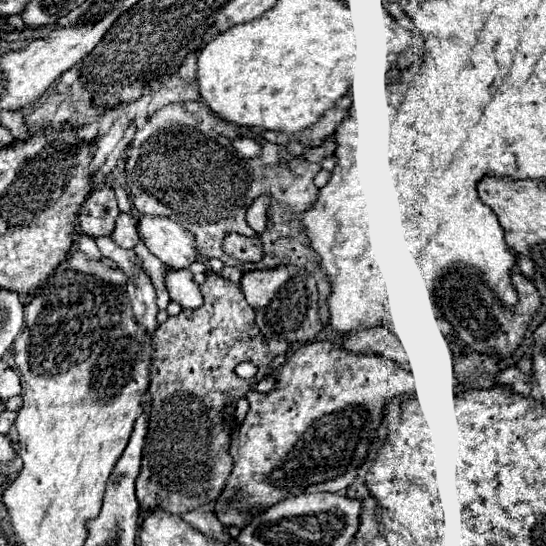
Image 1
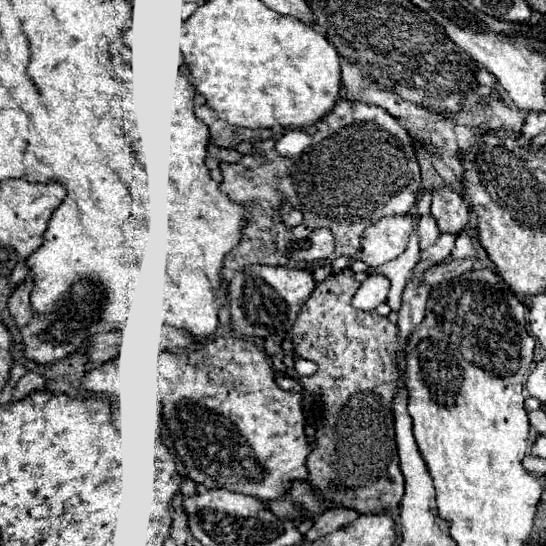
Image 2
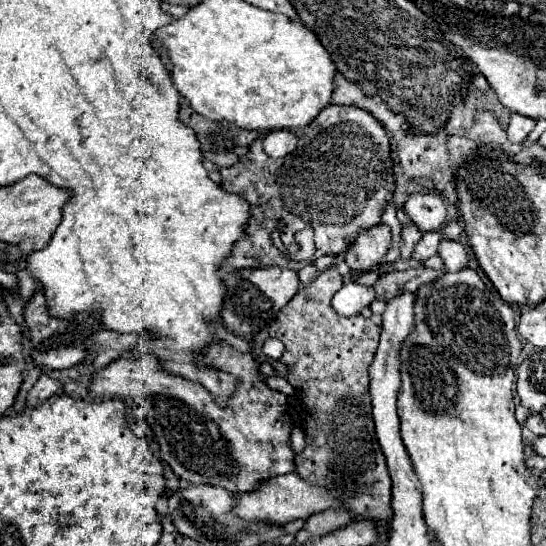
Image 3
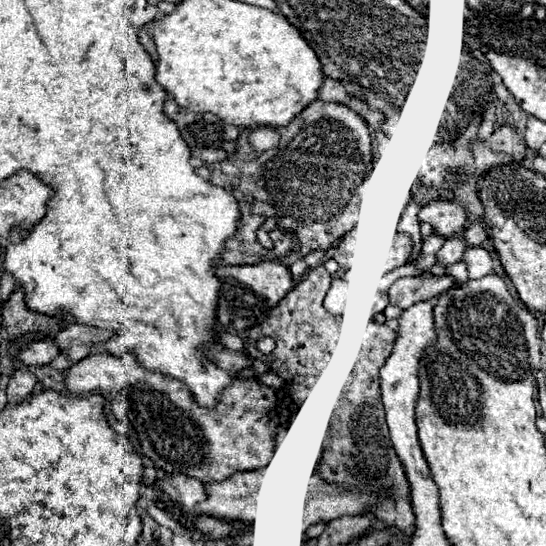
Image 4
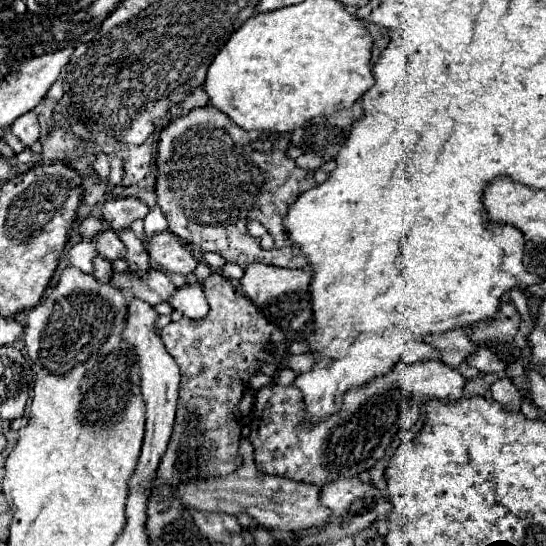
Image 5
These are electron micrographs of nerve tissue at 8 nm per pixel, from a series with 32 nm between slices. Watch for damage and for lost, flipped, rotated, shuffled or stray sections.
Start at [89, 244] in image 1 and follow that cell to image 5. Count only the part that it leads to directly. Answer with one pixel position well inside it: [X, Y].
[82, 256]

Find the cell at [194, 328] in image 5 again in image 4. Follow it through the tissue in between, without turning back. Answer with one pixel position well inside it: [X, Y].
[318, 354]

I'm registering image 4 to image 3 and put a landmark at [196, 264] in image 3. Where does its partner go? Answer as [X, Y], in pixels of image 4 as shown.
[182, 260]

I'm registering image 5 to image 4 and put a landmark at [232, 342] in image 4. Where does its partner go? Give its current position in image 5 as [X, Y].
[303, 345]

